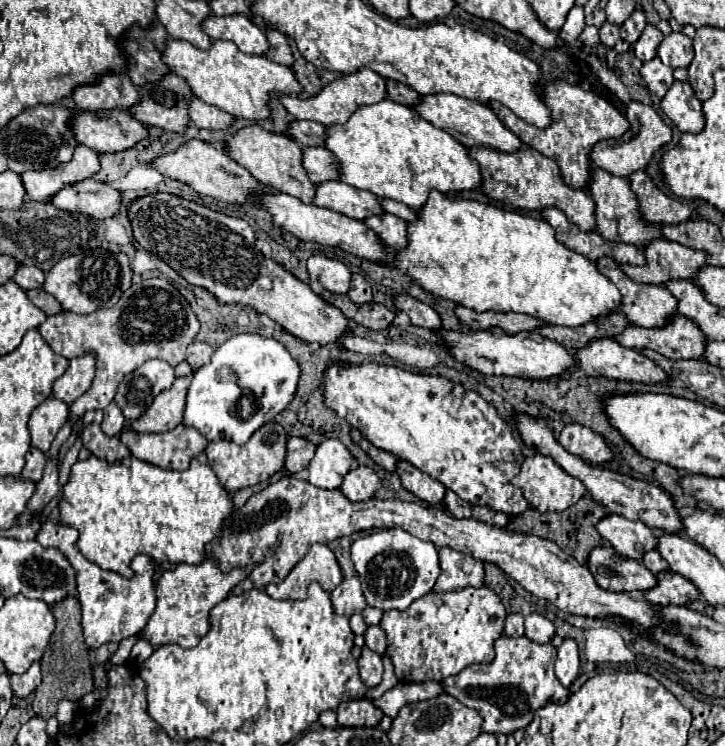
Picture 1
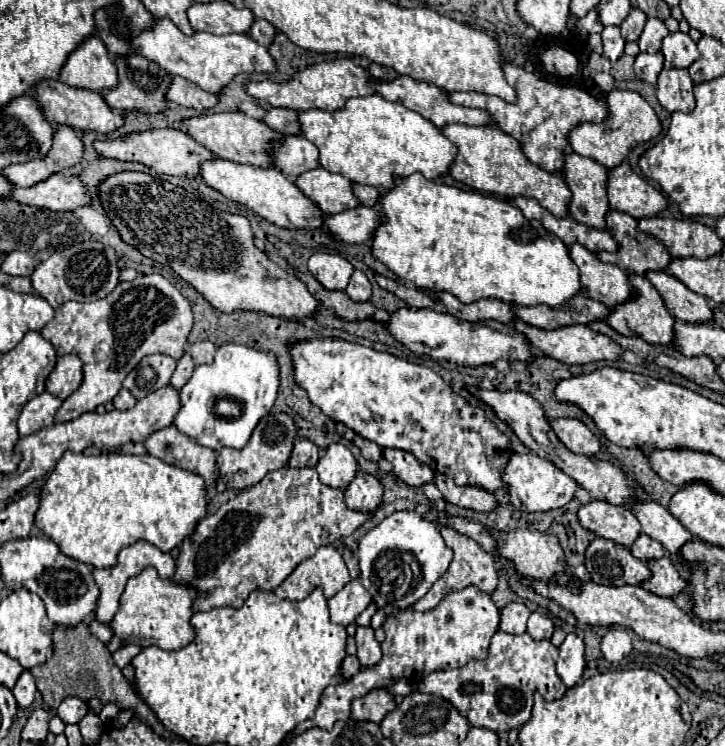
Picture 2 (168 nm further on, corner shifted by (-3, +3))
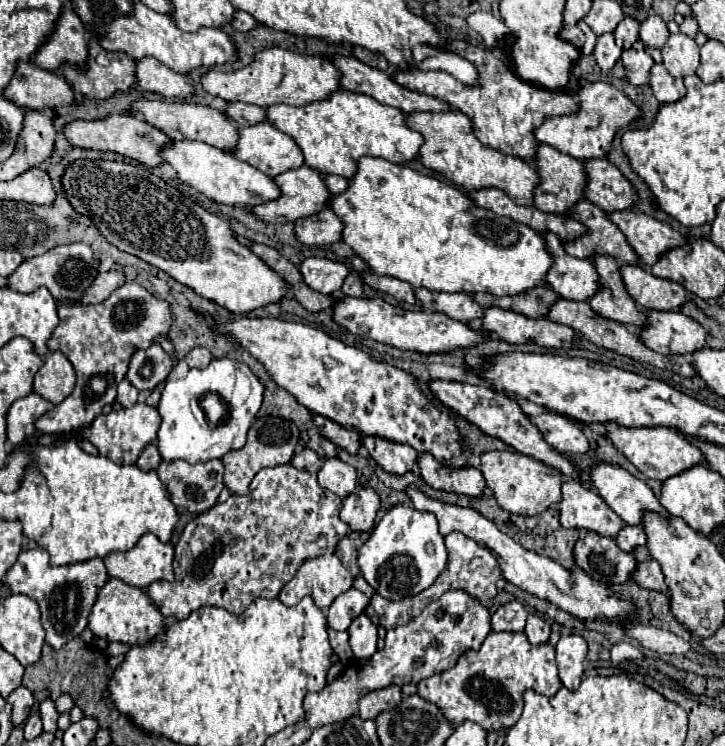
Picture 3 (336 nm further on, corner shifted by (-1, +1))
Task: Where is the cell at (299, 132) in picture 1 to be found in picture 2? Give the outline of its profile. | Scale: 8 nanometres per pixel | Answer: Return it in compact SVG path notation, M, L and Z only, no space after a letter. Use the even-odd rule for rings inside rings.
M270 108L264 122L282 132L284 136L298 136L302 134L302 128L300 128L300 120L298 120L298 112L296 110L288 110L288 108Z

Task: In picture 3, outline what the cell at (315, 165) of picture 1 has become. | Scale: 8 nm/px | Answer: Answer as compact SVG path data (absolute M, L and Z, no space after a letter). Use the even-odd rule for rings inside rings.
M270 122L240 128L238 144L232 150L232 156L248 162L270 178L304 164L304 156L298 144Z

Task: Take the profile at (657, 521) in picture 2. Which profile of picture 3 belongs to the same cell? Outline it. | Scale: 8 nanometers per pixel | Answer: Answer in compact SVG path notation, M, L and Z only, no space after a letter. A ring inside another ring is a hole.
M596 462L592 466L592 472L590 472L590 482L592 486L596 488L596 492L604 498L604 502L626 522L626 524L632 524L632 526L640 526L642 524L642 512L644 510L654 510L662 516L670 516L666 512L666 508L658 502L658 498L654 496L654 492L638 478L634 478L630 472L622 470L622 466L618 464L612 464L612 462Z

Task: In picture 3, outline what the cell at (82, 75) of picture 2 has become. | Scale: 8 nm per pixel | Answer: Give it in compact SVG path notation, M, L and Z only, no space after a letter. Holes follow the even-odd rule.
M70 2L62 6L62 14L54 24L54 34L36 50L34 64L56 72L62 62L72 62L82 66L88 56L88 38L86 28L78 14L74 14Z

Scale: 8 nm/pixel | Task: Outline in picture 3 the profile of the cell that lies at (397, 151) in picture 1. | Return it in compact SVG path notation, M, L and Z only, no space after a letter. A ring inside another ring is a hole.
M338 90L326 100L310 102L306 106L274 104L266 108L266 120L280 132L292 136L304 154L304 164L318 172L338 174L342 178L352 178L356 172L356 162L360 156L376 156L394 164L404 164L418 158L418 148L424 138L410 130L404 122L406 116L392 106L380 104L378 100L350 92Z

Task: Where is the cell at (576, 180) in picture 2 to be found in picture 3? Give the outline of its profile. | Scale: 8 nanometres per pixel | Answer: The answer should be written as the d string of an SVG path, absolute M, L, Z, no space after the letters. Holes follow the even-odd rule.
M538 144L534 166L540 178L540 184L534 188L534 206L538 210L552 212L552 214L566 214L566 210L570 210L574 202L582 200L582 190L586 186L586 174L584 174L584 166L580 160L568 154L562 154L548 144Z

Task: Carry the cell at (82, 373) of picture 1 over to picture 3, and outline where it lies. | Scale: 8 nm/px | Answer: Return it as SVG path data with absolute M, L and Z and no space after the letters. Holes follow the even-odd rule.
M62 352L46 354L44 366L34 376L34 392L52 404L60 404L76 384L70 360Z

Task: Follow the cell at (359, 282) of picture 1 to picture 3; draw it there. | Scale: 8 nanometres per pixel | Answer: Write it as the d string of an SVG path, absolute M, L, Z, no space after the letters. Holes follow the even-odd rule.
M350 272L350 274L346 276L346 282L344 282L344 286L342 286L342 294L346 294L346 296L356 296L356 298L362 296L362 278L360 278L356 272Z

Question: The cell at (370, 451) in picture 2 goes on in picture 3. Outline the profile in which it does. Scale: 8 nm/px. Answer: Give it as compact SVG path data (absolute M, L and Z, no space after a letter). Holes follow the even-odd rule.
M326 420L326 424L320 428L320 434L334 442L338 448L346 450L348 454L356 454L360 448L360 432L344 428L332 420Z

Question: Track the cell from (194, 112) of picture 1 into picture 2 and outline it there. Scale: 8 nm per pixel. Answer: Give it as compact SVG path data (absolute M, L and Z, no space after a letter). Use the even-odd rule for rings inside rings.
M172 76L172 86L168 88L168 94L166 98L178 106L184 106L184 108L192 108L192 110L198 110L198 112L204 112L204 110L210 110L218 104L218 98L214 94L208 94L204 92L200 86L180 78L180 76Z

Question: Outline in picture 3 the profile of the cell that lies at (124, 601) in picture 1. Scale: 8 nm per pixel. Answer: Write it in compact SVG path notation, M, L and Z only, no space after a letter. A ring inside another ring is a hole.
M144 534L128 552L112 552L104 558L108 576L146 588L156 580L174 580L174 546L160 542L154 534Z

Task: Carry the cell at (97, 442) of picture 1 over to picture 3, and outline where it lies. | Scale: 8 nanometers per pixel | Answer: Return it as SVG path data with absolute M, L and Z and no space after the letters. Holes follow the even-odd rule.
M150 444L150 446L146 446L146 450L140 454L138 466L140 466L142 470L156 470L156 468L160 466L160 462L162 462L162 458L160 458L160 454L158 454L158 448L156 448L154 444Z

